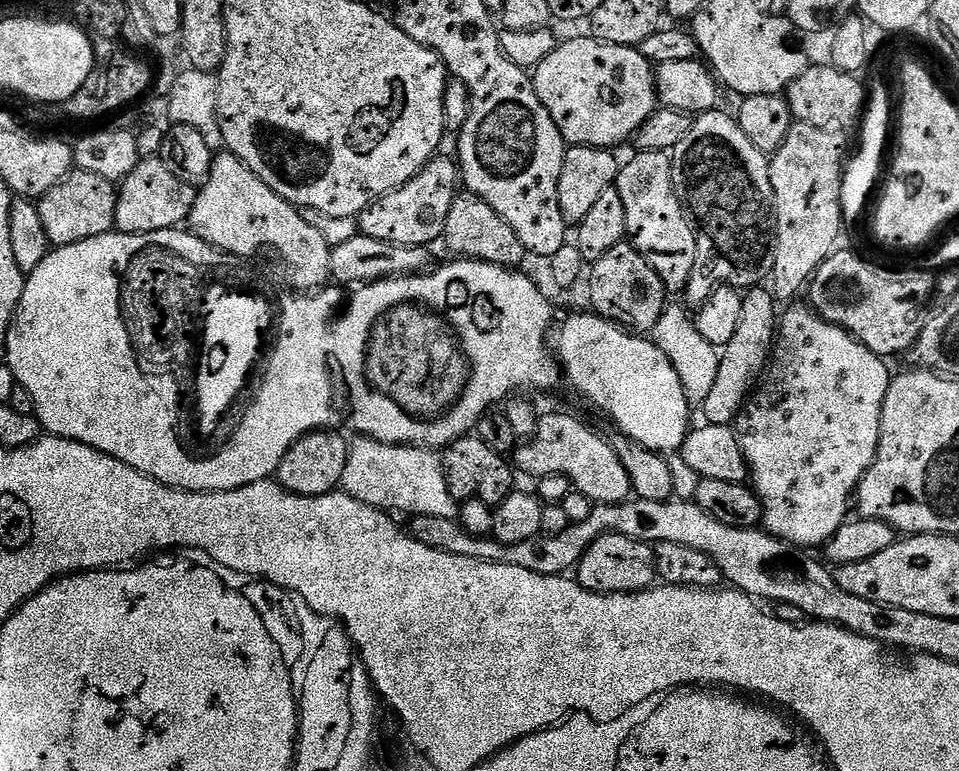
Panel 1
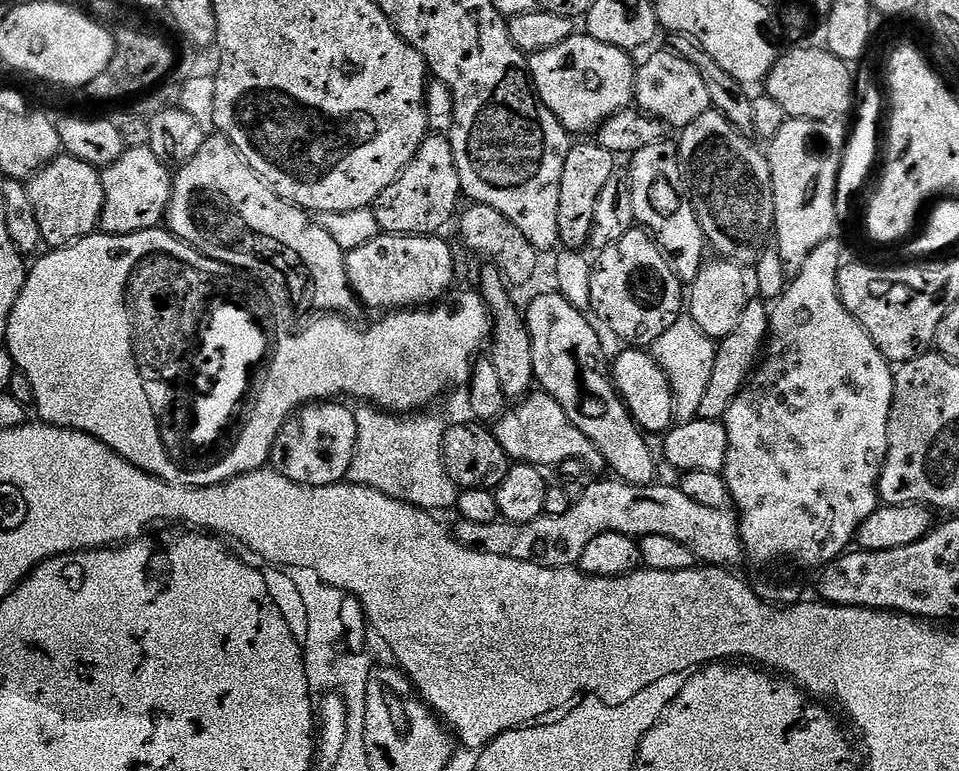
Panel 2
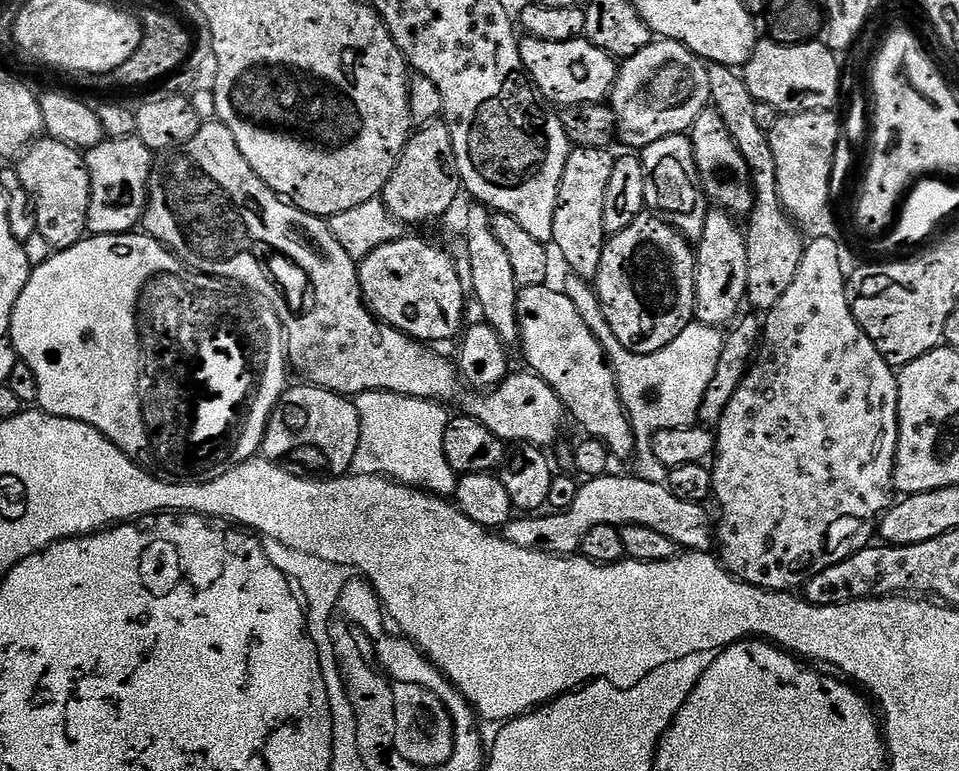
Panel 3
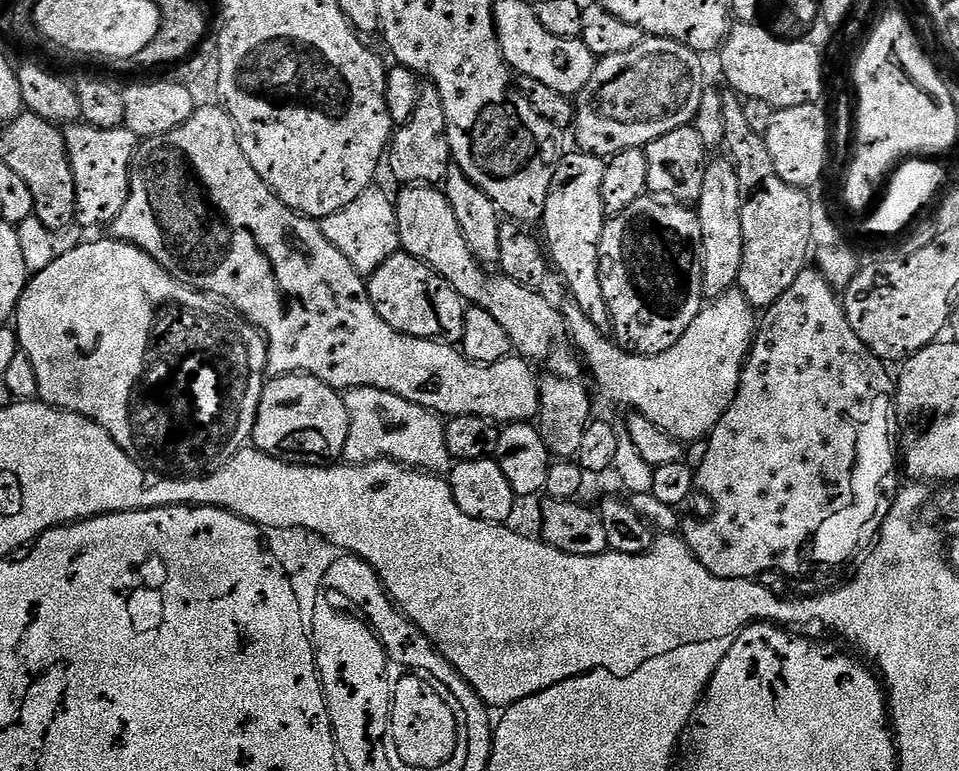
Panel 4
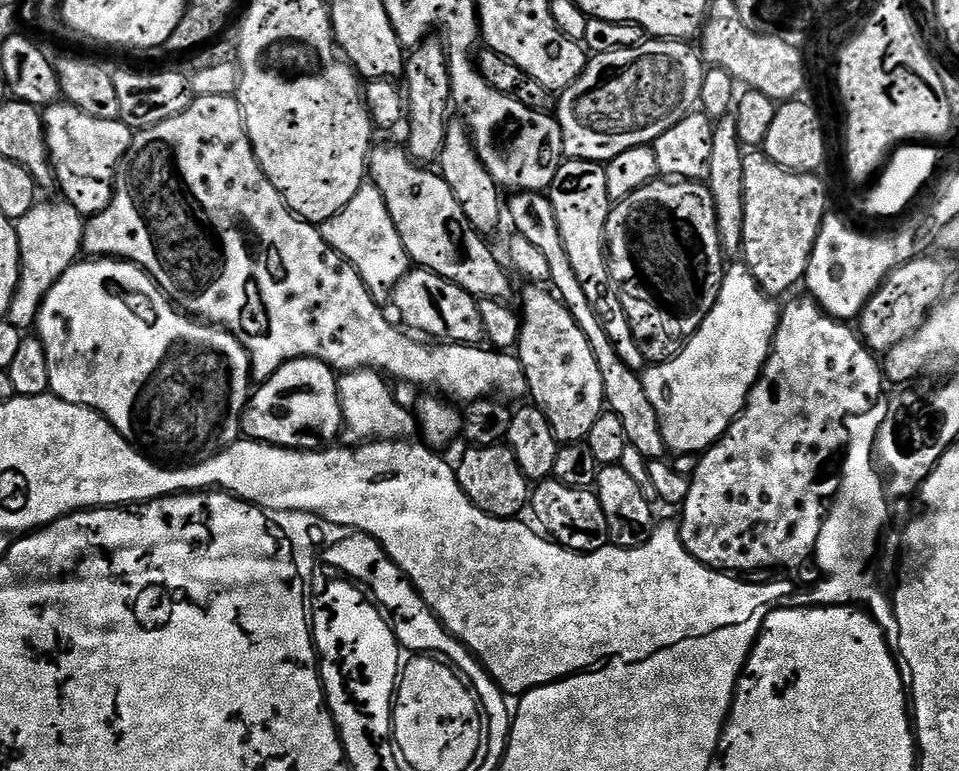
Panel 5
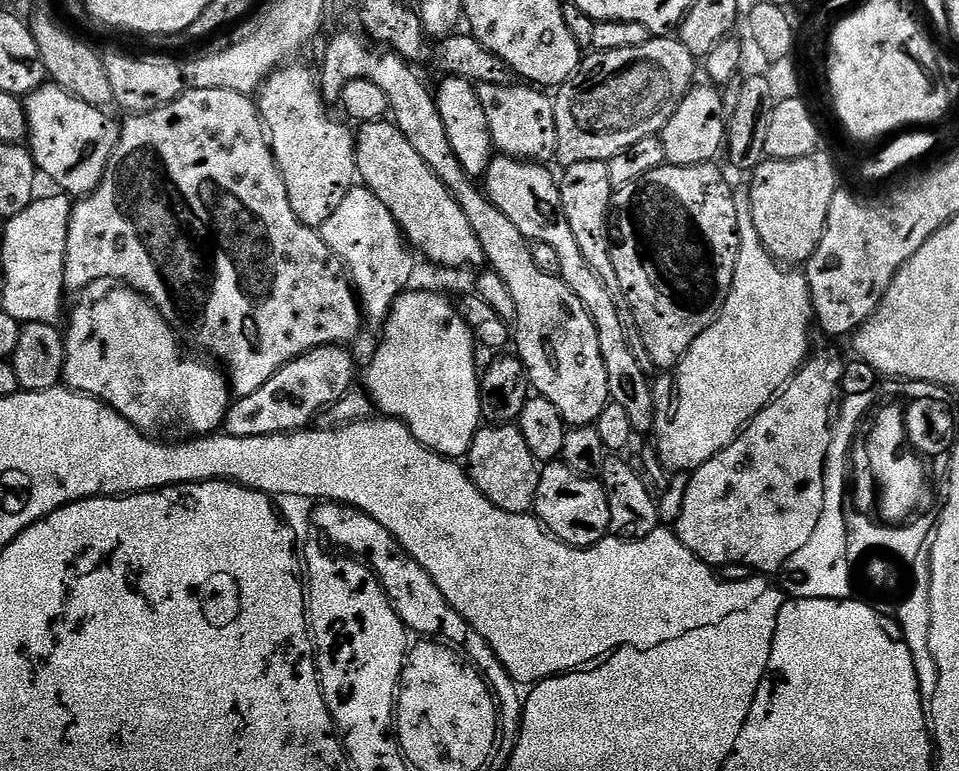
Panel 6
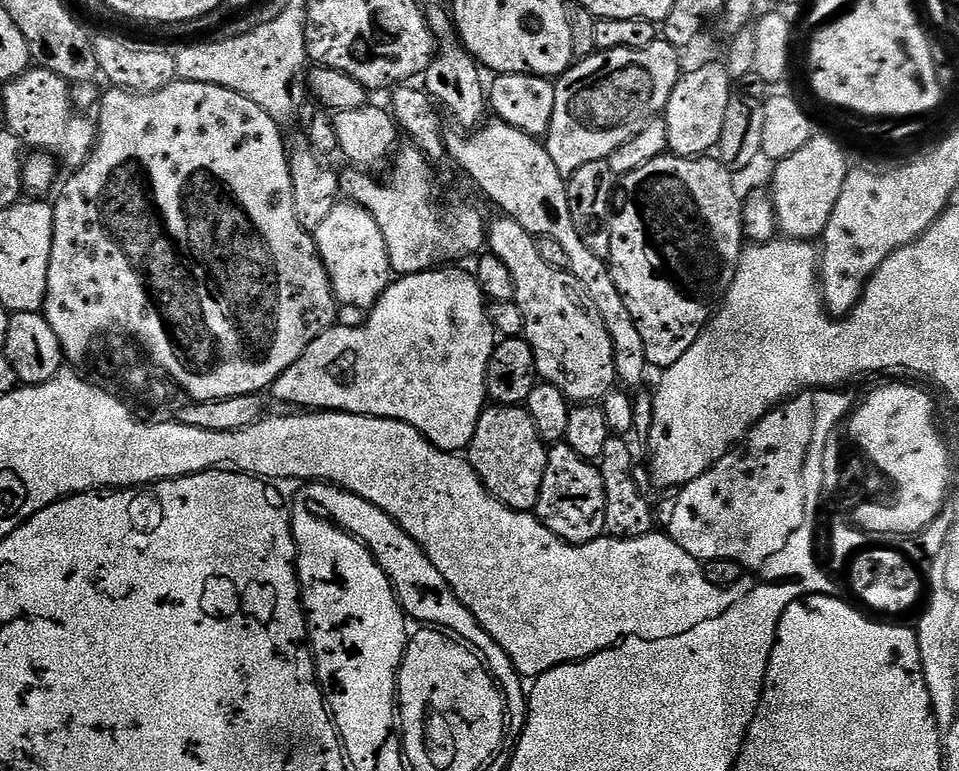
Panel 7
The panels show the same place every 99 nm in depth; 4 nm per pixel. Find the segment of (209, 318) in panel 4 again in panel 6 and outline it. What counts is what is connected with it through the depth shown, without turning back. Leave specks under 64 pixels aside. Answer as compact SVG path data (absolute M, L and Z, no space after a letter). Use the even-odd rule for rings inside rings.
M116 286L113 292L108 292L105 296L100 296L96 301L88 300L85 304L80 304L72 312L72 321L68 324L68 332L63 337L64 342L64 369L62 380L67 387L74 392L82 392L85 396L93 396L95 400L100 400L108 405L116 413L127 420L137 432L147 436L149 440L157 442L191 442L197 438L213 435L223 425L224 418L228 414L228 409L232 404L232 394L225 377L220 376L208 364L199 364L196 360L184 360L180 353L182 349L181 341L178 339L168 323L160 317L160 313L144 299L138 292L133 292L127 286Z

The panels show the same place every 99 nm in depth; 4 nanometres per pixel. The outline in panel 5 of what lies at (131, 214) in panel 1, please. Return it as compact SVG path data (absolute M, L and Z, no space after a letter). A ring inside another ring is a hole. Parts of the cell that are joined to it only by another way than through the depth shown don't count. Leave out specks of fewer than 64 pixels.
M67 102L47 105L42 112L55 183L64 191L63 199L85 218L97 216L112 201L116 174L132 145L133 129L120 119L92 118L86 110Z

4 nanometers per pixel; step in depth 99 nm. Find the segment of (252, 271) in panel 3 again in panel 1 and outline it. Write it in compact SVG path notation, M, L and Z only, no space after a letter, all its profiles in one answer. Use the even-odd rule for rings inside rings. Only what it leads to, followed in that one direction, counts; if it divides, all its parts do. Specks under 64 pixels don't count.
M224 150L213 159L212 168L198 188L190 228L196 237L223 252L266 256L268 262L297 292L313 293L329 283L332 248L306 222L303 211L281 198L250 166Z

